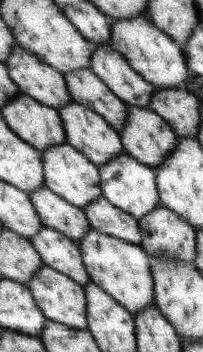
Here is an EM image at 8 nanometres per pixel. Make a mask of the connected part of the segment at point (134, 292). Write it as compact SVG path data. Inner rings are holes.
M90 228L87 234L76 242L82 263L90 282L115 300L129 314L137 314L154 302L153 280L151 280L150 258L137 244L129 244Z

